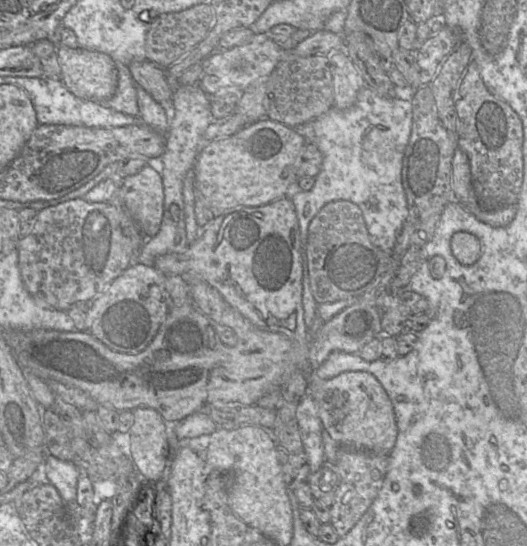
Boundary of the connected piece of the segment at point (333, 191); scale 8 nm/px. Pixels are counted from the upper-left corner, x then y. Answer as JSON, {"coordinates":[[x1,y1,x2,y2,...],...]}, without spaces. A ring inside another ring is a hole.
{"coordinates":[[394,66,388,75,394,85,393,92,396,97,382,97,369,86,365,86,359,91,356,102,350,108,340,110,332,107,320,117,294,128,307,144,316,145,323,155,322,168,315,177,313,188,300,198,303,199,303,207,308,206,308,214,314,218,331,201,353,202,362,211,371,242,387,252,395,246,408,214,401,171,412,130,412,97,415,91]]}

